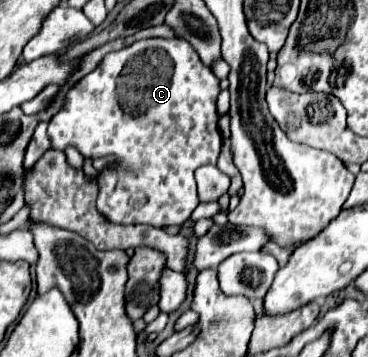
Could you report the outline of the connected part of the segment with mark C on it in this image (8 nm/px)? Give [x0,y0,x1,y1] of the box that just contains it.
[49,38,223,224]

